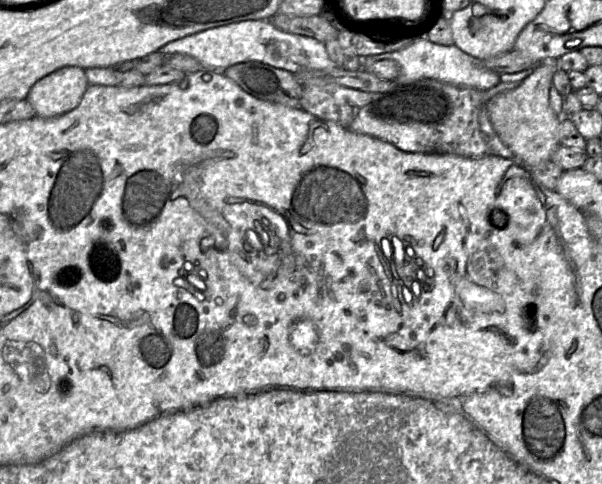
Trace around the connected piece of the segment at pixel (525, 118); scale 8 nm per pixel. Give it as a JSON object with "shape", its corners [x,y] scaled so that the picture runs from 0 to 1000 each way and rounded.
{"shape":[[[902,126],[885,138],[885,147],[857,182],[819,198],[807,213],[811,244],[831,289],[852,314],[854,329],[875,347],[885,347],[902,333],[914,331],[919,312],[930,300],[927,264],[934,240],[925,238],[914,219],[912,190],[920,151],[925,147],[924,126]]]}

